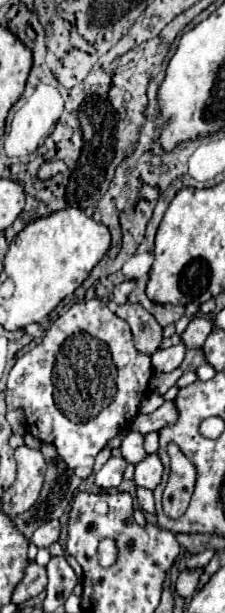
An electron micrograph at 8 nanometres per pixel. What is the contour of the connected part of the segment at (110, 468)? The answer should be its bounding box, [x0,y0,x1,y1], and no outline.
[94,457,126,491]

